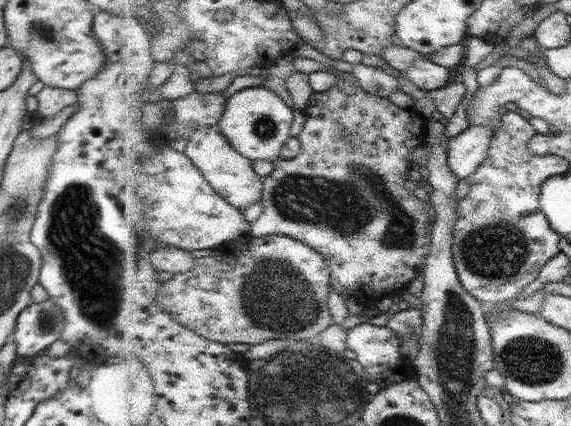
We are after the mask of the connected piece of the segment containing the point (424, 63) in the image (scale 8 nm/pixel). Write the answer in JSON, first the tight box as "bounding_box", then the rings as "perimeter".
{"bounding_box":[405,58,451,91],"perimeter":[[[419,58],[405,75],[414,84],[426,91],[434,91],[448,86],[451,80],[451,69],[433,60],[433,58]]]}

